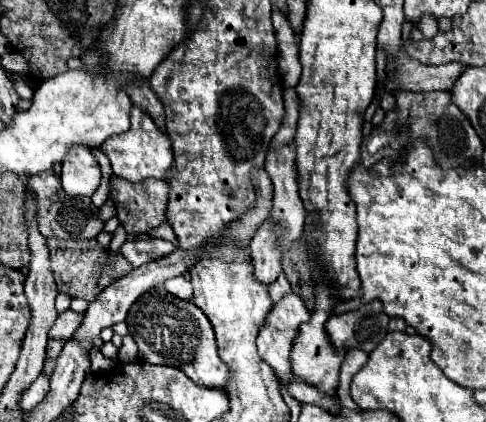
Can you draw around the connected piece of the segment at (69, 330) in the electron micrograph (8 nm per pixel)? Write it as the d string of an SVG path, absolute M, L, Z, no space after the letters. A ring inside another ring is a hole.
M66 310L66 312L62 312L58 318L56 318L56 322L54 322L54 326L50 328L50 338L72 338L74 334L76 334L76 330L78 330L78 326L82 324L82 318L84 318L84 314L76 314L76 312L72 312L72 310Z

